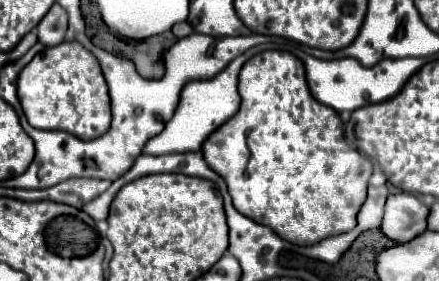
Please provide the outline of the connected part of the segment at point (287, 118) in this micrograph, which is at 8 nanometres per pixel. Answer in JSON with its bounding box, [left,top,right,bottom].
[203,50,373,244]

